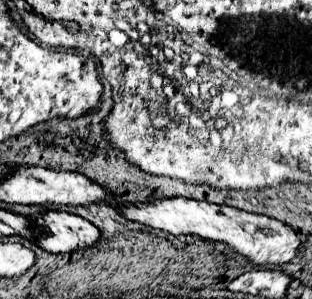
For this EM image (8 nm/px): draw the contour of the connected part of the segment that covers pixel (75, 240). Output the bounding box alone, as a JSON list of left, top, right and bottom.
[36,210,100,254]

